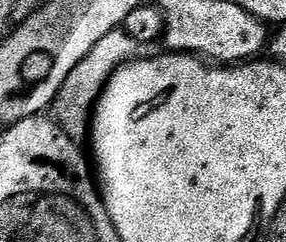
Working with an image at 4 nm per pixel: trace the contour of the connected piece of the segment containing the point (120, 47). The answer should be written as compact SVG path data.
M115 30L104 34L104 38L100 38L100 42L96 42L96 46L88 50L88 54L84 54L76 70L68 74L64 86L60 86L54 99L52 116L73 140L81 141L87 135L94 106L102 96L112 74L121 64L129 64L139 52L140 45L136 42L136 38L132 38L125 30Z

